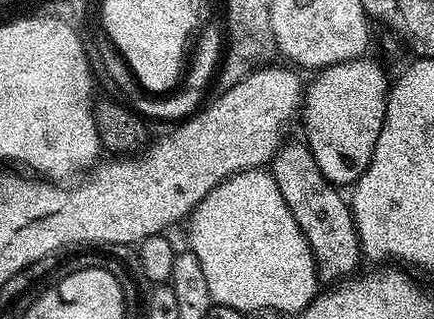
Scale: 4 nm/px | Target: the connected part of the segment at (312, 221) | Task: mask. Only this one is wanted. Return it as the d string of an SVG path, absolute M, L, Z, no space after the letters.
M302 141L296 145L283 144L271 159L270 172L281 197L312 249L319 280L336 283L349 278L358 269L359 261L362 261L353 212L347 200L345 203L337 192L339 190L320 173L309 147Z

